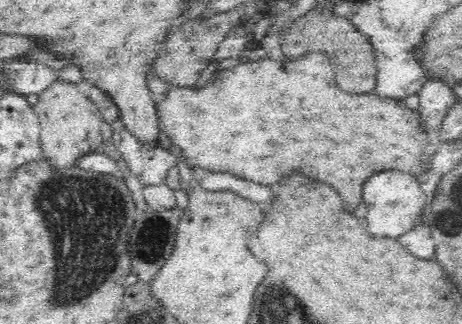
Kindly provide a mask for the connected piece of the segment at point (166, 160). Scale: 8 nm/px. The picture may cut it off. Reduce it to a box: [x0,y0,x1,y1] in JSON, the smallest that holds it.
[109,119,176,185]

